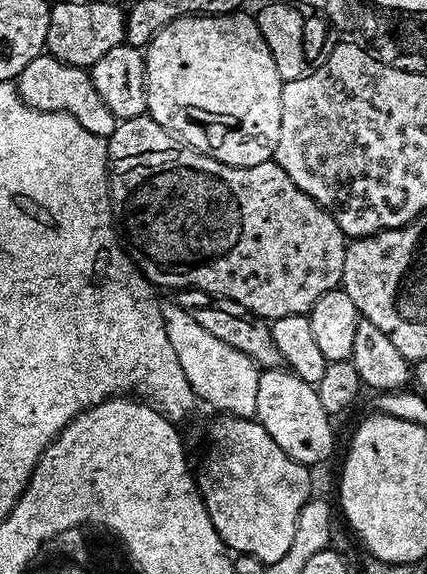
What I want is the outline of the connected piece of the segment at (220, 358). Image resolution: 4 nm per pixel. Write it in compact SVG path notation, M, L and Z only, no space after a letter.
M174 303L163 305L165 319L165 335L169 335L169 343L177 354L177 360L185 371L185 379L189 379L189 387L193 387L196 398L213 408L220 414L233 417L254 418L257 407L257 383L261 372L258 365L237 351L237 347L229 347L229 343L221 343L217 335L209 335L205 327L201 327L181 307Z

